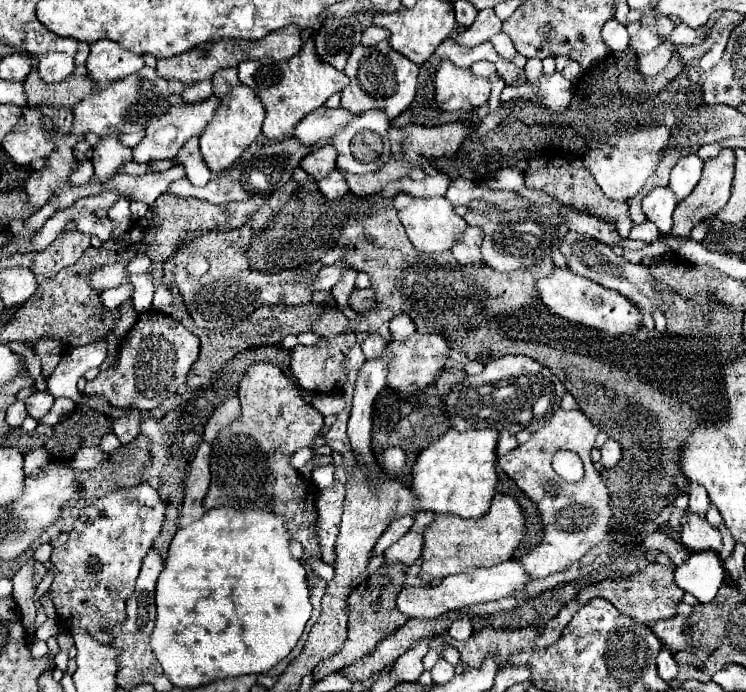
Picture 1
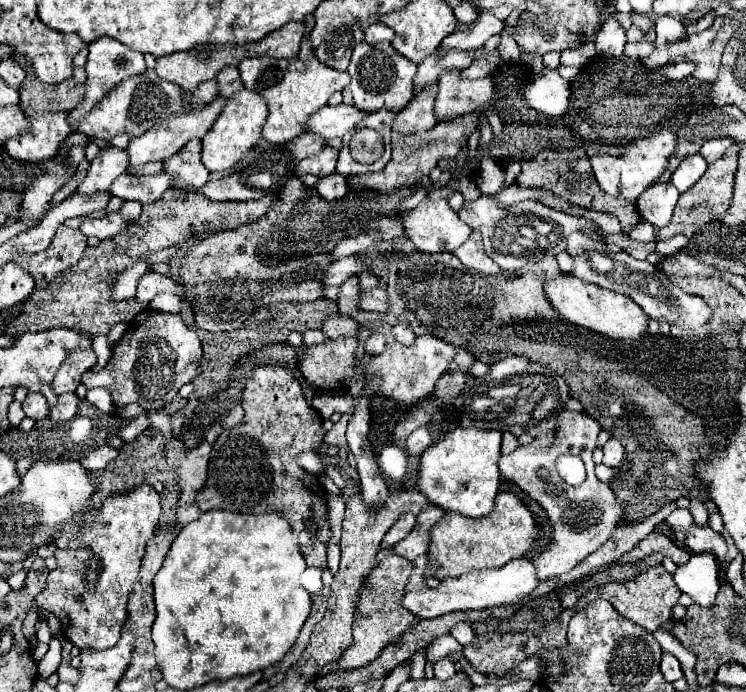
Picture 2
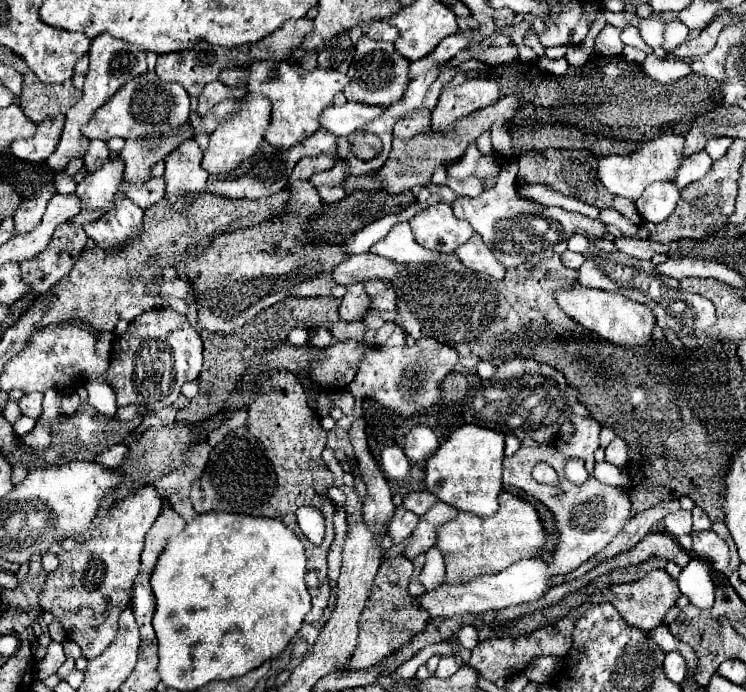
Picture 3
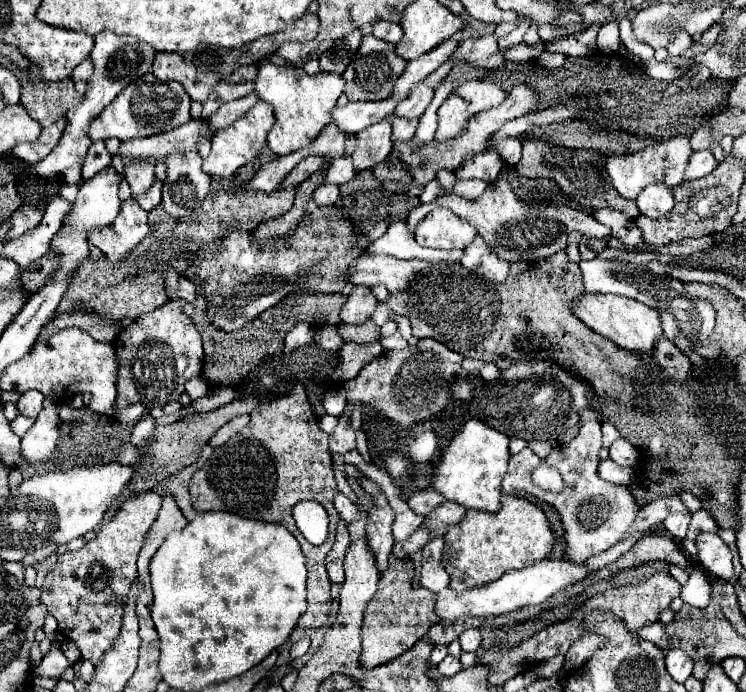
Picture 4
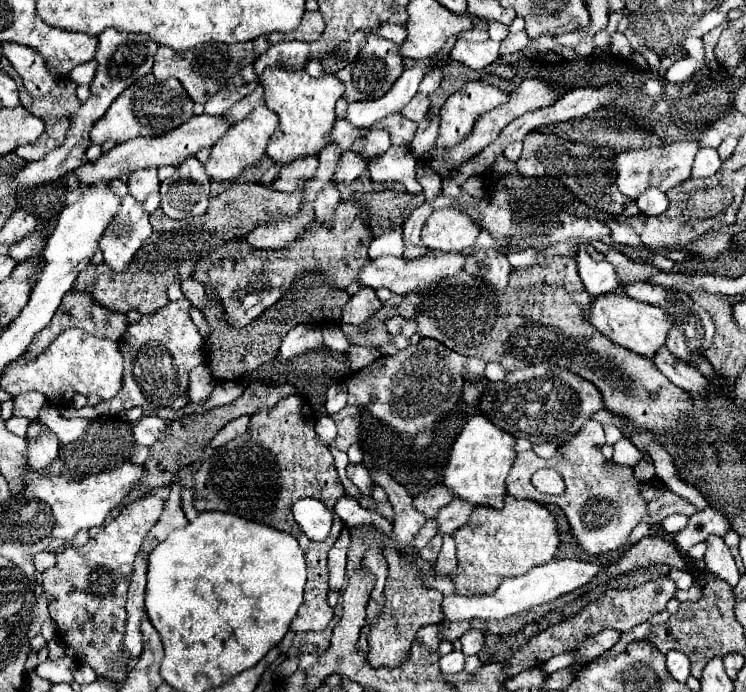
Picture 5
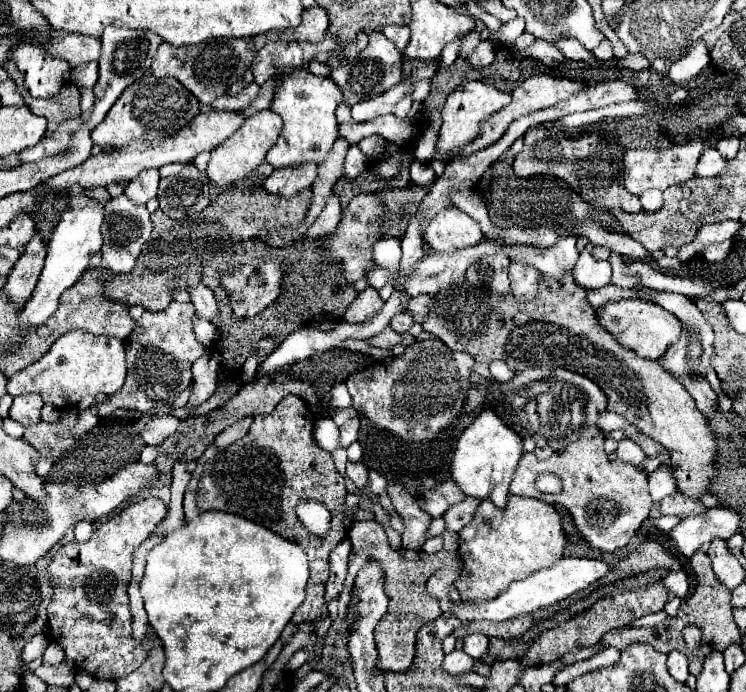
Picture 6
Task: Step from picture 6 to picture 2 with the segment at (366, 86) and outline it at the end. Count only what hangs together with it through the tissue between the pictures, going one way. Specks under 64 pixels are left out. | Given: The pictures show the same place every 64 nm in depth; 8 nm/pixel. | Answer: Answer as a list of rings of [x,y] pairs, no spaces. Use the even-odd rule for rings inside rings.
[[[360,42],[354,46],[352,60],[348,66],[348,74],[352,82],[342,90],[344,104],[354,106],[364,112],[376,112],[380,108],[400,112],[414,96],[414,76],[418,72],[418,66],[410,62],[408,58],[400,56],[390,42],[380,42],[380,44],[366,44]]]

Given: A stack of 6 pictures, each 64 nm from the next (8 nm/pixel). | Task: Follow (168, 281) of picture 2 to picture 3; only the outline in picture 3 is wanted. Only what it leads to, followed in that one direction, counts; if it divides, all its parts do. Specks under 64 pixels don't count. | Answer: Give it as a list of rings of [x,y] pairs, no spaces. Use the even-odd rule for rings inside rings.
[[[177,278],[173,282],[162,281],[160,292],[163,296],[187,300],[191,296],[191,286],[188,281]]]

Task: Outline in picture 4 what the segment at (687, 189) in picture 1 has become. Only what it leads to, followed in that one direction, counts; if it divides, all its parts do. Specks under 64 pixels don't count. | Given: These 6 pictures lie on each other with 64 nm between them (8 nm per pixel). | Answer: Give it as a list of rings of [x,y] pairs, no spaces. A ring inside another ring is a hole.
[[[700,150],[694,152],[686,164],[686,172],[684,172],[684,180],[696,180],[702,178],[706,174],[710,174],[714,168],[718,166],[716,158],[712,156],[710,150]]]

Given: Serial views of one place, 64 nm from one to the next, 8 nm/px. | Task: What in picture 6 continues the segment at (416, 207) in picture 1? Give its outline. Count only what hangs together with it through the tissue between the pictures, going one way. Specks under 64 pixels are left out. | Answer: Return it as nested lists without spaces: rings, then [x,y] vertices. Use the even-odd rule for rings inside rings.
[[[444,208],[440,210],[426,226],[424,238],[430,248],[440,252],[460,250],[476,246],[484,234],[468,214],[464,214],[458,208]]]

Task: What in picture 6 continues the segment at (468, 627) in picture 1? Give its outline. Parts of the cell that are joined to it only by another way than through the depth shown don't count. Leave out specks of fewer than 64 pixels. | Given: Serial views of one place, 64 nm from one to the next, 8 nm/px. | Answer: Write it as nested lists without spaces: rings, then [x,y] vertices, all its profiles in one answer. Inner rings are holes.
[[[468,634],[464,636],[464,652],[472,658],[480,658],[488,648],[488,638],[484,634]]]

